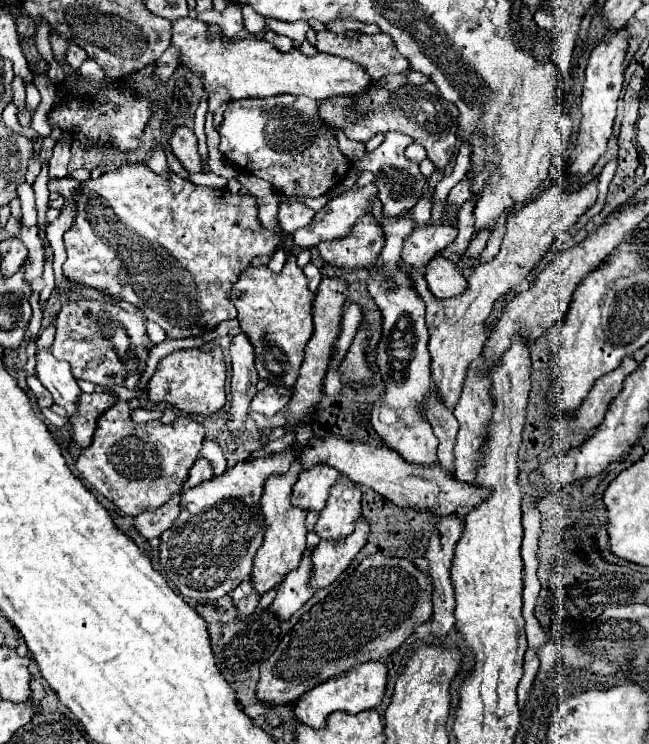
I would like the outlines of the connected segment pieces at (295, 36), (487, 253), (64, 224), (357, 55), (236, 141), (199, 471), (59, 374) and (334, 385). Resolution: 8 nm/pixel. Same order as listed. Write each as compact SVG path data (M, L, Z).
M266 18L266 26L273 32L276 32L276 34L288 36L293 42L298 44L297 49L306 39L306 34L310 29L308 22L297 21L289 23L273 18Z
M508 208L504 214L502 214L496 221L495 227L487 242L487 246L480 255L480 263L489 262L498 254L502 238L505 234L505 223L508 215L513 211L512 208Z
M64 204L62 206L62 212L58 220L54 220L48 230L46 230L46 236L50 240L50 246L54 250L54 276L56 280L61 280L63 275L63 264L64 264L64 244L62 244L62 236L64 236L64 230L68 230L68 222L72 222L72 214L70 214L70 204Z
M320 32L316 48L324 54L334 54L356 62L366 70L372 82L378 82L386 74L410 68L406 58L398 54L392 38L384 32L374 36L364 34L360 38L344 38L340 34Z
M276 96L266 98L264 102L252 99L232 100L227 104L218 134L220 134L220 152L230 162L246 170L248 174L254 174L270 182L276 190L280 190L286 196L306 196L306 198L322 196L332 186L340 184L350 168L348 158L338 150L336 136L332 136L332 132L318 122L316 102L312 102L310 98Z
M198 458L198 460L194 462L194 466L190 468L190 476L188 476L188 480L186 480L184 486L186 486L186 488L194 488L194 486L210 480L212 476L214 476L214 474L212 474L210 462L208 462L206 458Z
M50 348L38 350L36 376L50 390L54 402L64 406L68 416L72 416L76 412L76 400L80 396L80 388L76 384L76 378L70 372L70 364L56 360Z
M328 370L328 374L326 374L326 380L324 380L324 392L326 392L326 396L330 396L330 398L334 398L334 396L338 396L340 394L340 390L342 390L342 382L340 382L340 376L338 376L338 372L336 370Z

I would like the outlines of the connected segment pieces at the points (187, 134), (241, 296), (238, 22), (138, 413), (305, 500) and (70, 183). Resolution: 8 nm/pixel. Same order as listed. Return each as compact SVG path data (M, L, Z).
M186 126L174 128L168 142L174 156L182 162L182 166L188 172L202 172L202 162L198 158L198 140L192 130L188 130Z
M296 254L286 258L282 272L272 272L268 266L248 266L232 284L228 298L238 308L242 332L254 346L258 376L268 384L294 386L298 368L304 360L304 348L312 336L312 302L314 294L308 288L308 278L296 264Z
M232 2L228 4L228 7L222 13L211 9L198 14L197 18L207 24L218 25L221 32L228 38L235 37L244 28L240 5Z
M136 408L132 418L136 420L136 423L148 422L150 420L160 420L162 412L160 410L144 410L144 408Z
M318 464L312 466L312 470L304 470L298 478L298 482L294 484L294 492L292 492L292 504L296 506L304 506L306 510L316 510L320 512L326 504L328 498L328 490L330 486L340 478L342 474L328 466L328 464Z
M50 178L50 180L48 180L48 190L50 190L50 192L60 192L60 194L64 194L66 200L70 200L70 196L72 196L70 190L74 190L76 186L80 186L80 182L72 180L72 178Z

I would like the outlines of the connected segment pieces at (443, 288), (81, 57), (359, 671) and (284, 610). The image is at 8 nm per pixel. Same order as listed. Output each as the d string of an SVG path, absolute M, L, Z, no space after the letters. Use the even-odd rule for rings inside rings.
M440 254L428 262L424 268L424 278L434 298L452 298L454 294L462 294L466 286L466 278L462 274L456 274L452 262Z
M68 44L68 52L66 52L66 60L78 70L86 60L88 60L88 54L80 48L80 46L76 46L76 44Z
M364 662L360 666L354 666L352 670L344 672L342 676L330 678L328 682L314 686L312 692L304 694L294 708L294 714L300 722L312 726L312 728L322 728L326 722L326 716L336 712L336 710L344 710L350 714L356 712L364 712L364 710L374 710L382 704L382 698L386 694L386 676L388 676L388 668L384 662Z
M304 550L300 566L284 576L284 580L278 586L278 594L270 608L280 616L280 620L288 620L306 600L312 598L314 590L310 586L310 580L314 576L312 566L312 550Z

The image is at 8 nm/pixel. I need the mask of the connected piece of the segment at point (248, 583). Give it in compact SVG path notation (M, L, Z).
M244 580L240 586L236 586L236 590L232 590L232 598L234 598L234 604L238 606L240 618L246 618L256 610L260 594L256 592L252 580Z

